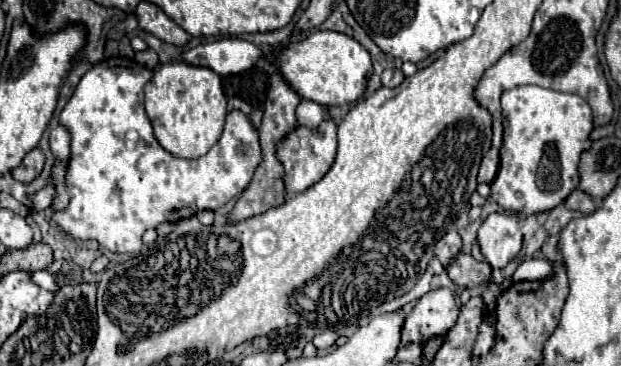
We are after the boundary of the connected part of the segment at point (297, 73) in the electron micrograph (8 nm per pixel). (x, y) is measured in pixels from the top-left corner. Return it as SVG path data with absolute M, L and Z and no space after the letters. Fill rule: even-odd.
M317 31L297 43L289 43L277 53L277 67L285 81L309 101L323 107L343 107L355 103L365 95L373 63L363 45L353 37L337 31Z

